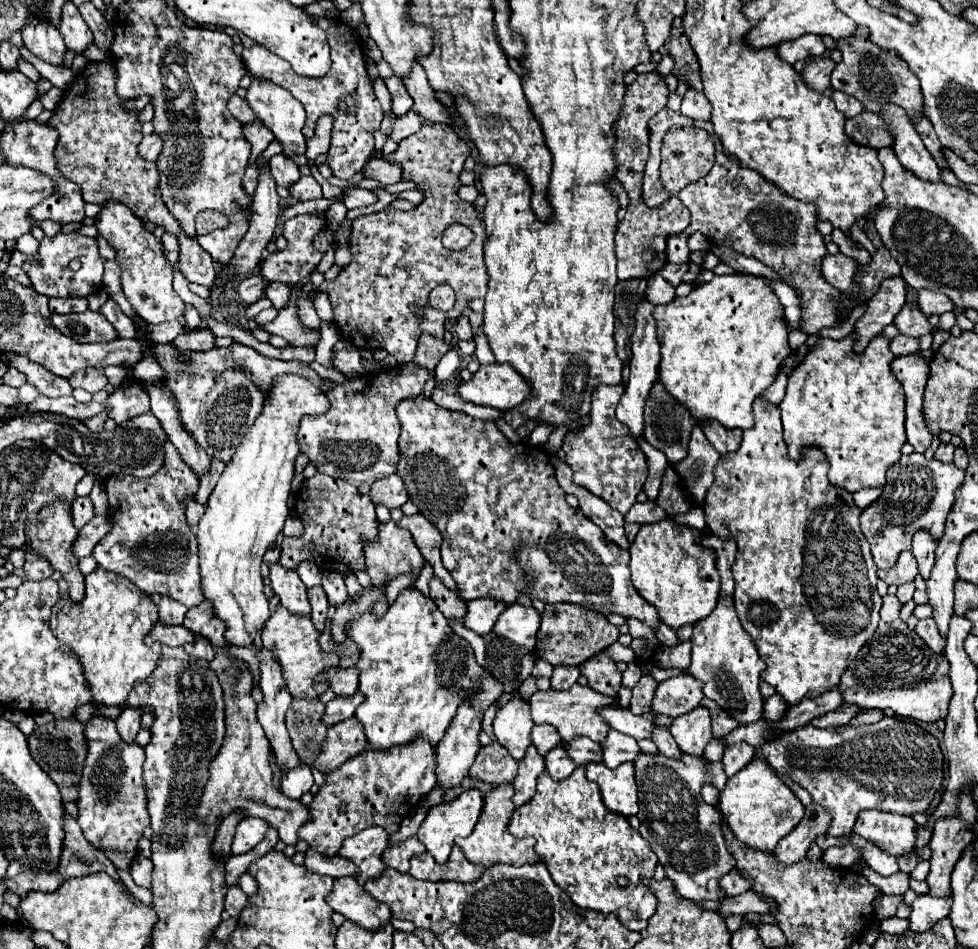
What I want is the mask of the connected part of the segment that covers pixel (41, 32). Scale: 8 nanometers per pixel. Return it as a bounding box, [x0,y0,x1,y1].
[22,22,66,68]

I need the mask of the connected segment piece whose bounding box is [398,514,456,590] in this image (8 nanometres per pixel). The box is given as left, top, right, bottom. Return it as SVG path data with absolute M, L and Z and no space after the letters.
M422 514L404 516L404 518L398 522L398 526L404 526L404 528L412 534L412 538L414 538L418 550L422 552L422 556L426 558L426 562L432 564L434 574L436 574L450 590L456 590L456 584L454 584L452 576L444 570L444 566L442 566L442 562L440 562L440 542L442 542L442 538L440 538L440 532L436 530L436 526L430 524Z

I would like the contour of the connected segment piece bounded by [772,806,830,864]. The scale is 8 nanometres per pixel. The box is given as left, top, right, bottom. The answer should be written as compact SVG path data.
M806 806L806 814L796 828L792 828L772 852L774 858L782 864L796 864L806 856L808 846L816 840L816 836L824 834L828 828L828 814L822 806Z

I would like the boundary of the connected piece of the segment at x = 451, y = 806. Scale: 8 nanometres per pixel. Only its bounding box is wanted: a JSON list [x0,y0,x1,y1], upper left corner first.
[416,790,484,862]

